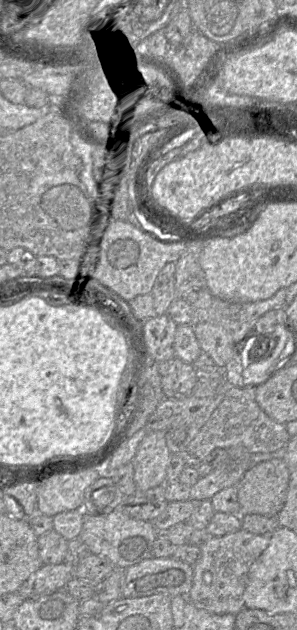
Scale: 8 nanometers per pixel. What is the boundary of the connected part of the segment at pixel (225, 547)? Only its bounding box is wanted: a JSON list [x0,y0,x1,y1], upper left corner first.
[187,529,271,614]

